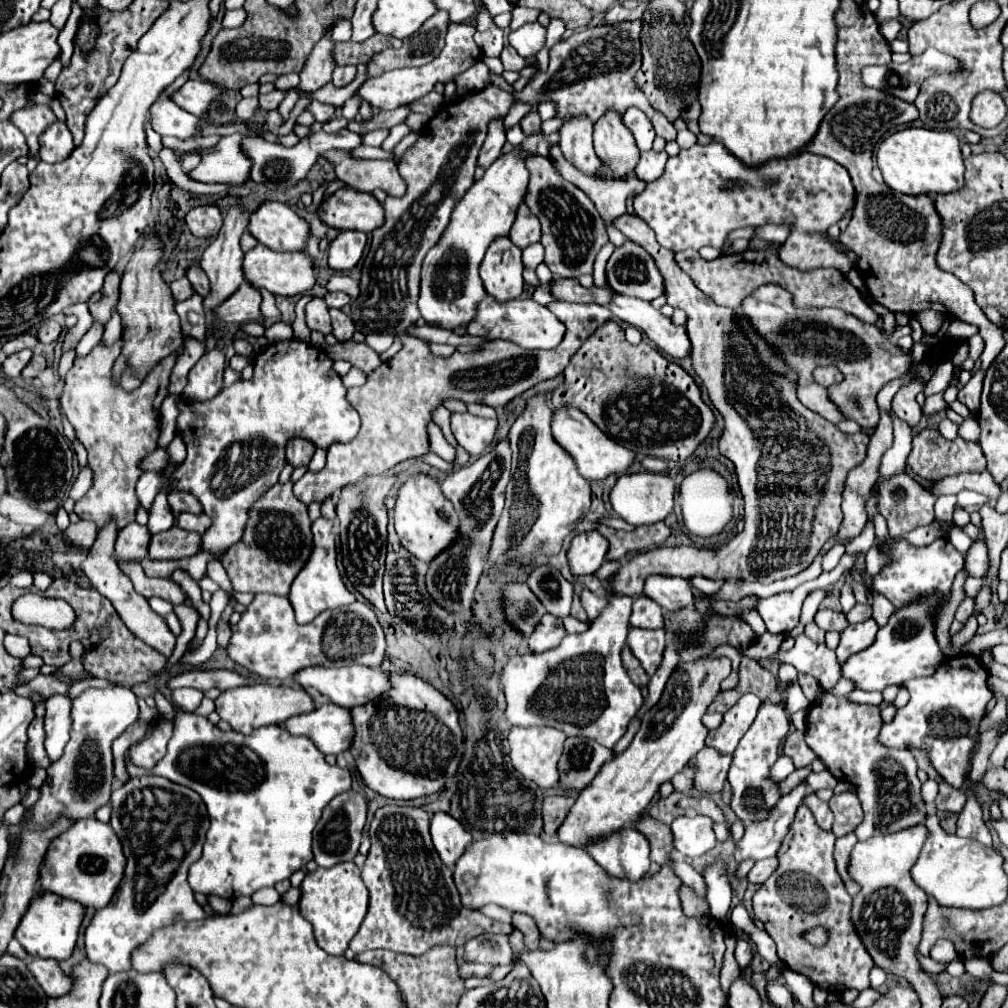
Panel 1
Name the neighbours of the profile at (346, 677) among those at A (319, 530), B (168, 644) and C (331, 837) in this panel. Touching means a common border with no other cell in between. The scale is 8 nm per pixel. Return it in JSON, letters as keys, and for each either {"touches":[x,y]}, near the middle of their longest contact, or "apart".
{"A":"apart","B":"apart","C":"apart"}

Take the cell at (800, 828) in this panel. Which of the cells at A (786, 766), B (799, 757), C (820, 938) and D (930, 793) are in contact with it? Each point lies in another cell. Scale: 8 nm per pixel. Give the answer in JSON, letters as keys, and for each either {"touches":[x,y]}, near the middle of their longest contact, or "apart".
{"A":"apart","B":"apart","C":{"touches":[812,943]},"D":"apart"}

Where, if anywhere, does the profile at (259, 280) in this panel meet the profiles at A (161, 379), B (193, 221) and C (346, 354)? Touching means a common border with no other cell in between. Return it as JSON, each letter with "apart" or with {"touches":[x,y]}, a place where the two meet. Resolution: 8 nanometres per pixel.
{"A":"apart","B":"apart","C":"apart"}

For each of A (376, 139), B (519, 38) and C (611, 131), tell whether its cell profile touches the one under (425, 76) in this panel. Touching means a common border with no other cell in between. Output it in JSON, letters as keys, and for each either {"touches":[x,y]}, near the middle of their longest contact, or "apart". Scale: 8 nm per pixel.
{"A":"apart","B":"apart","C":"apart"}

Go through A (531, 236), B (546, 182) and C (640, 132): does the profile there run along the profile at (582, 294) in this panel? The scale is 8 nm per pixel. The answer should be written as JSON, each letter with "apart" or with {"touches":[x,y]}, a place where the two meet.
{"A":"apart","B":{"touches":[565,277]},"C":"apart"}

